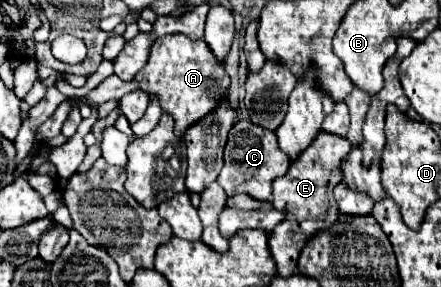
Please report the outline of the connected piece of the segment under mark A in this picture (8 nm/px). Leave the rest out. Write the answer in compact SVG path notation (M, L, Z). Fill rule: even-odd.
M185 34L163 36L163 38L155 40L155 44L151 48L151 54L149 54L147 66L141 72L137 72L137 76L133 80L128 82L119 80L117 76L109 76L99 86L89 90L85 96L81 96L81 98L67 98L65 102L59 104L59 108L53 112L53 116L49 116L45 120L45 124L41 124L37 140L47 142L47 140L59 136L65 118L73 110L73 104L77 104L77 108L81 108L83 104L99 106L99 104L103 104L107 100L119 100L127 92L132 92L137 90L137 88L141 88L141 90L145 90L149 94L157 94L159 96L161 108L175 118L175 134L181 138L183 132L191 124L201 120L201 116L209 114L217 106L217 102L227 94L229 74L225 72L223 64L215 60L213 52L209 52L209 46L203 40L191 40Z

